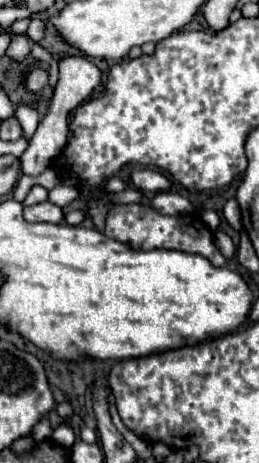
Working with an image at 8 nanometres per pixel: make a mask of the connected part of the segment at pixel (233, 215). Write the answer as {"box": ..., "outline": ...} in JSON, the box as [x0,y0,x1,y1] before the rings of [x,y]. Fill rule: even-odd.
{"box":[224,198,242,230],"outline":[[[234,198],[226,202],[226,206],[224,206],[224,218],[226,218],[226,222],[234,230],[240,230],[242,228],[242,224],[240,224],[240,208],[238,208],[238,202]]]}

